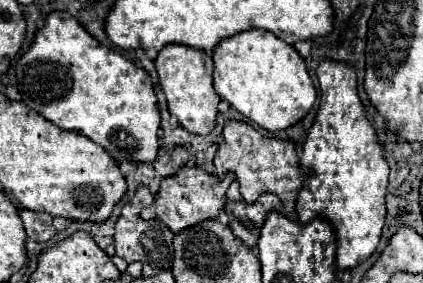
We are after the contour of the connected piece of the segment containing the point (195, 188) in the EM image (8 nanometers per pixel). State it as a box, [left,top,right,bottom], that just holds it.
[142,165,234,233]

